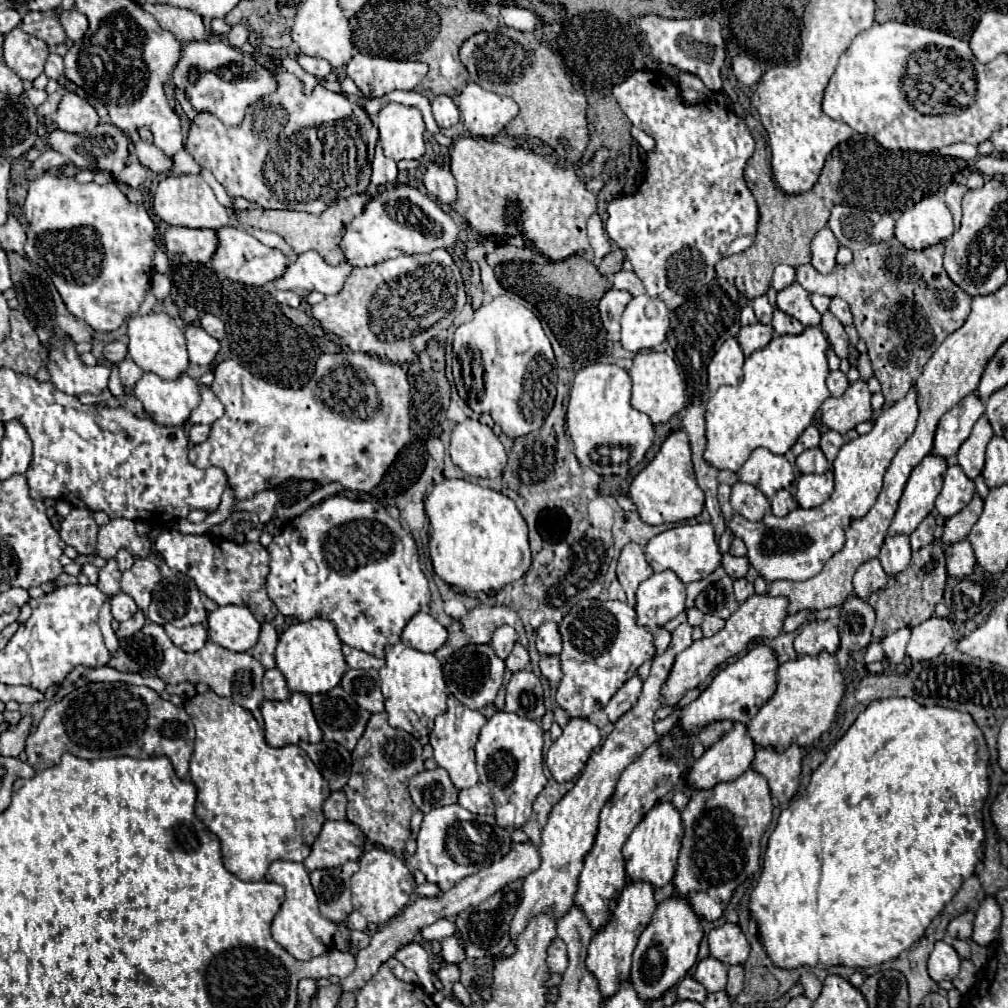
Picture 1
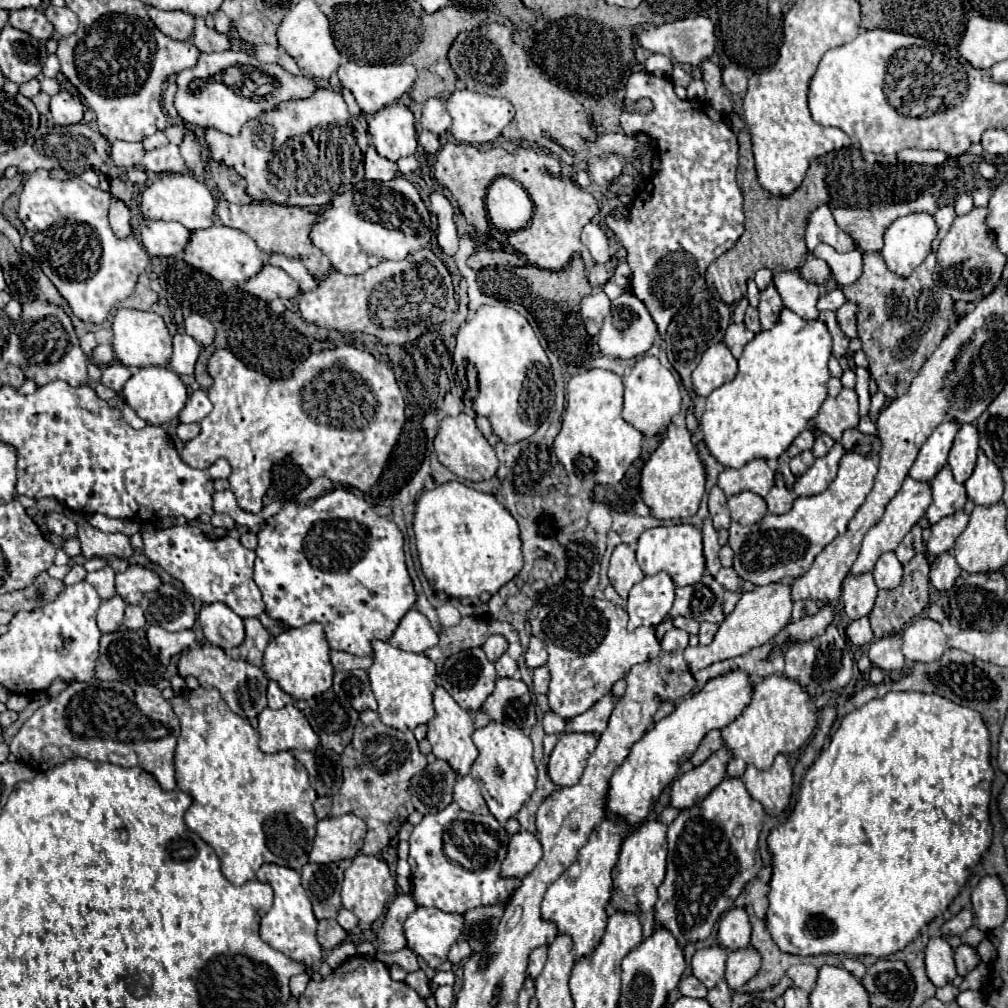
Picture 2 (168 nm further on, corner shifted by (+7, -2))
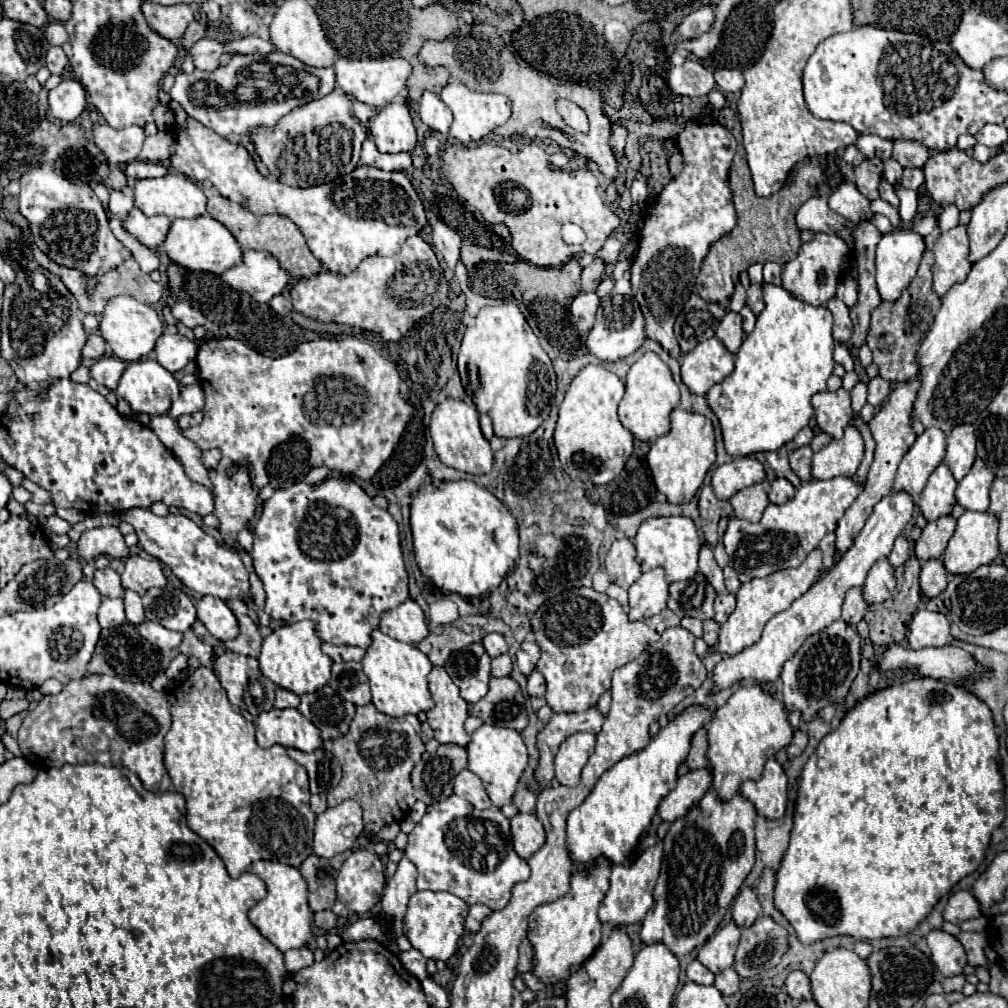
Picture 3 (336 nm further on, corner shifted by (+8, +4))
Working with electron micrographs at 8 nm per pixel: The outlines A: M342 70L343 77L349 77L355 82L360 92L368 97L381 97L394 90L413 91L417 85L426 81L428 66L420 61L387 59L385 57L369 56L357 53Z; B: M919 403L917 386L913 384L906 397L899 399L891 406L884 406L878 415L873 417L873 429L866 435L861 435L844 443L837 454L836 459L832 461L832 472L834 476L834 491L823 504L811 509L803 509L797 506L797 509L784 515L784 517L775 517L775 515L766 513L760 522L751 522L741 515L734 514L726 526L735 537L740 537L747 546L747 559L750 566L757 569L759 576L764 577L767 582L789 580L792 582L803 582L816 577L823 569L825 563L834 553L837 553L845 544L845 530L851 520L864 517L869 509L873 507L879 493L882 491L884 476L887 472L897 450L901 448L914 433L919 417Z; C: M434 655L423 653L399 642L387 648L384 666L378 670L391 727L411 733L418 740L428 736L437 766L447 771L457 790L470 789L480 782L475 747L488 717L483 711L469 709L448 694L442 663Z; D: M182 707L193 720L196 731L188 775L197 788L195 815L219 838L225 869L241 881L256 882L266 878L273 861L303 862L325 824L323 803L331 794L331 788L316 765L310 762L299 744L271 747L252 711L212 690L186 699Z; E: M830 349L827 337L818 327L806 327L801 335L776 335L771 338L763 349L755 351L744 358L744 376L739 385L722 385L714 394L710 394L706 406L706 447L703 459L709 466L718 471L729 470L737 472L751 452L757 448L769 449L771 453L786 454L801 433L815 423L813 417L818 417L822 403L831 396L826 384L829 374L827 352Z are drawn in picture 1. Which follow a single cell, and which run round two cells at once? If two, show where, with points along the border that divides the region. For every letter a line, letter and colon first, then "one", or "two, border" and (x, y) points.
A: one
B: one
C: two, border (448, 694), (446, 711), (433, 721), (433, 726), (428, 735)
D: one
E: one

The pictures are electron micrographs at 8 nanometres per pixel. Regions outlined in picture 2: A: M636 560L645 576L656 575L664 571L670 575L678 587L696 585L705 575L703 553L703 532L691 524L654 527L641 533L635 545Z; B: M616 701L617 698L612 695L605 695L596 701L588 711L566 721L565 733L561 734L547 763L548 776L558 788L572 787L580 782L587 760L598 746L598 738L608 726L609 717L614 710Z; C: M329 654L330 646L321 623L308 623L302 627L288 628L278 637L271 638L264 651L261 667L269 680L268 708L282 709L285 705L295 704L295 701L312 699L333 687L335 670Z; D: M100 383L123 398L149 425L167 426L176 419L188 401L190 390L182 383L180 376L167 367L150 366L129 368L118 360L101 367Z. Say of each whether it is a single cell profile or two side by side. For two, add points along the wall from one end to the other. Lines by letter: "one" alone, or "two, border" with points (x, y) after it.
A: one
B: two, border (565, 732), (590, 732), (597, 738)
C: two, border (269, 681), (273, 680), (295, 700)
D: two, border (132, 369), (125, 382), (119, 395)

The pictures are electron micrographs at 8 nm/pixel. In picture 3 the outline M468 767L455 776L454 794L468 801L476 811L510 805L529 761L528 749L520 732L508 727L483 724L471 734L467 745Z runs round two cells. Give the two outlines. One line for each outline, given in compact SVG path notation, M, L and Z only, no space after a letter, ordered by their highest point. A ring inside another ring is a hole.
M483 724L471 734L471 742L467 745L468 767L483 782L483 787L492 806L497 809L510 805L515 793L519 790L519 782L529 761L528 749L520 732L508 727Z
M467 768L455 776L453 791L459 798L468 801L476 811L492 807L492 801L485 792L483 782Z

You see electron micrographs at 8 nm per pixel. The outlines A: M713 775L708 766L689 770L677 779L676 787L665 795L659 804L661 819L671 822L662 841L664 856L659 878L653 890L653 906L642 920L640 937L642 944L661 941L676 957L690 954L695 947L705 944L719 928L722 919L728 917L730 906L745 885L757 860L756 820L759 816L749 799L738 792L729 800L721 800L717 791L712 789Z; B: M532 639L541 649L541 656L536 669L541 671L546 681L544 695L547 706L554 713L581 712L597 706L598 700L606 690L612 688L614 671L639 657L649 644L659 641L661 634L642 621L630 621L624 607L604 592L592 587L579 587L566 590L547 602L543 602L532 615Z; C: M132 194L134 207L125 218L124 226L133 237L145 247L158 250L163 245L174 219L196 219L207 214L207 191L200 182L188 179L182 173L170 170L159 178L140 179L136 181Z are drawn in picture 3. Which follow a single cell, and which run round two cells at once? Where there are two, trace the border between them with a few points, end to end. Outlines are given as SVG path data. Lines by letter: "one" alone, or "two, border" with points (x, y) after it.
A: two, border (711, 788), (685, 814), (680, 815), (671, 822)
B: one
C: two, border (134, 206), (149, 216), (164, 214), (172, 219)

